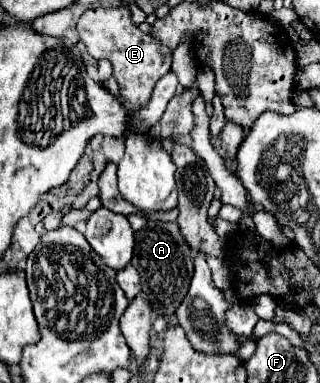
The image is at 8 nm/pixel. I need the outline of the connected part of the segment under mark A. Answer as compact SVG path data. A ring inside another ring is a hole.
M149 220L149 224L135 234L135 250L131 264L139 270L143 286L141 294L151 304L153 312L163 318L175 314L177 306L183 302L189 290L189 282L193 276L193 254L187 242L183 242L179 226L175 222Z

